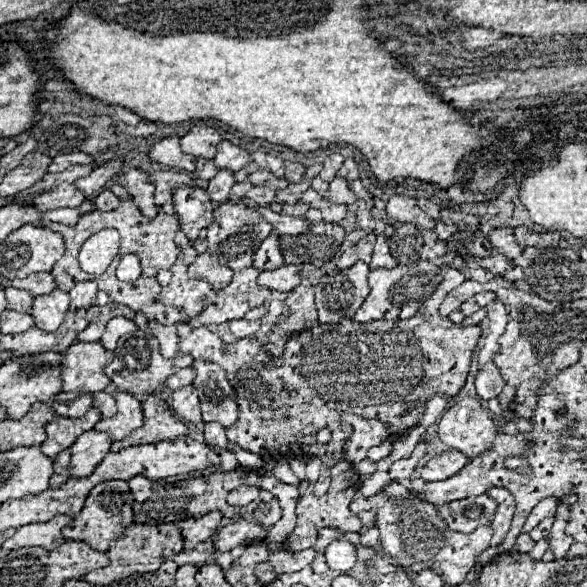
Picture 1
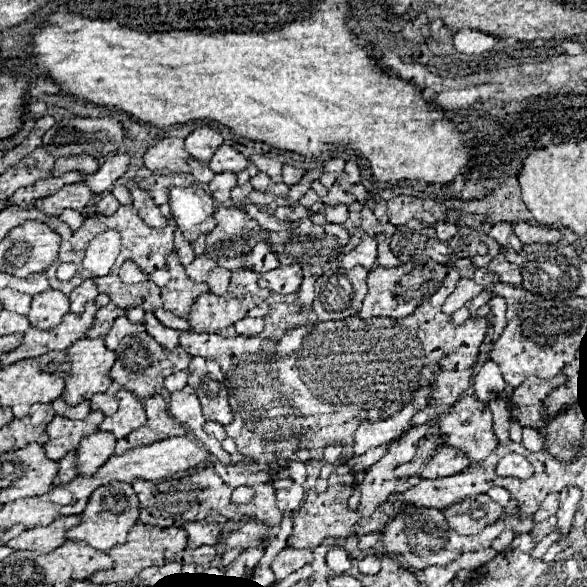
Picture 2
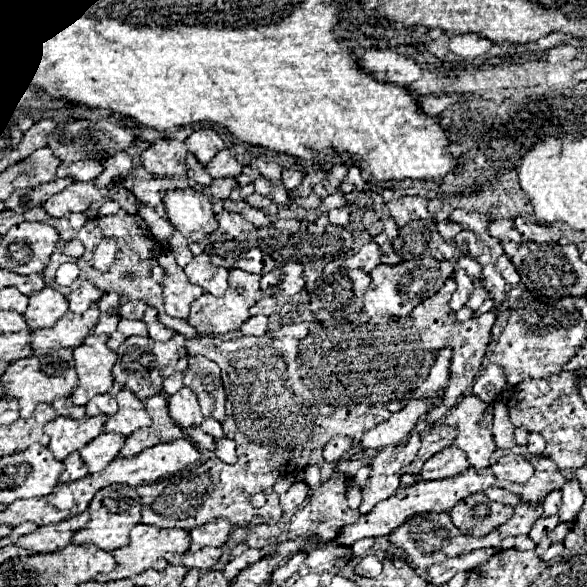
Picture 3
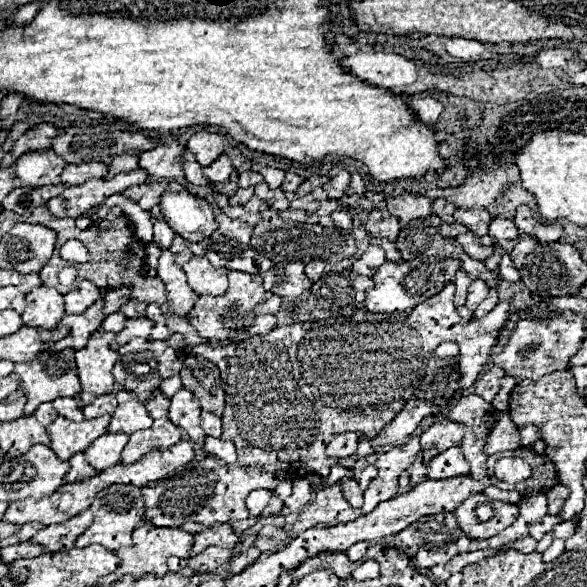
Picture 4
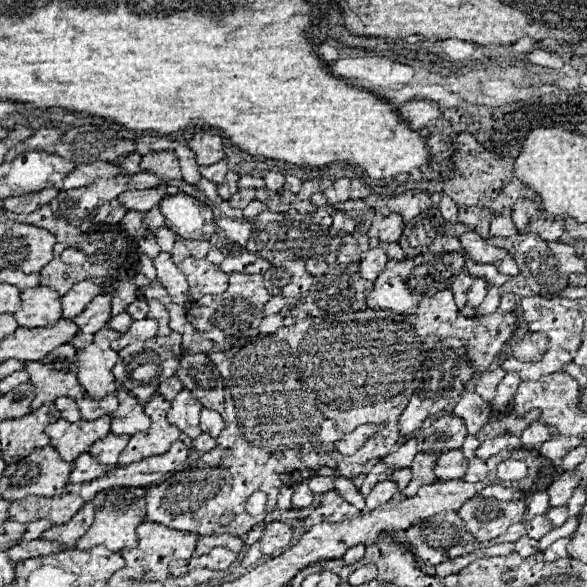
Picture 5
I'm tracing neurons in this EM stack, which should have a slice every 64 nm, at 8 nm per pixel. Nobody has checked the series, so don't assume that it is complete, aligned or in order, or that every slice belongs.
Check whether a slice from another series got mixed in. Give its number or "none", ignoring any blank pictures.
none

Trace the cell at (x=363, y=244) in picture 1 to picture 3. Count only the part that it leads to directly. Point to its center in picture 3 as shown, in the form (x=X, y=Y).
(x=368, y=258)

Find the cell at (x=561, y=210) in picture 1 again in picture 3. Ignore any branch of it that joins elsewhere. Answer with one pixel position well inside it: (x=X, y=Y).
(x=559, y=177)

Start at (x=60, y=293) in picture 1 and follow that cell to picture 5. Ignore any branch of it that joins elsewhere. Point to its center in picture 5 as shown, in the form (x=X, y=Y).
(x=41, y=307)

